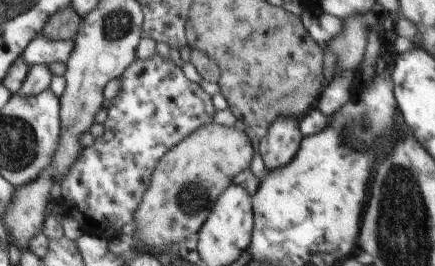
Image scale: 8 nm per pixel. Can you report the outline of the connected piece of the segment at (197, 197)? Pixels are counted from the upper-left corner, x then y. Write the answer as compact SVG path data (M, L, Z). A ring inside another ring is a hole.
M209 123L197 128L158 161L147 191L133 214L137 245L147 244L162 250L178 247L189 233L198 231L209 217L217 198L233 178L249 168L253 144L243 126L225 127Z

